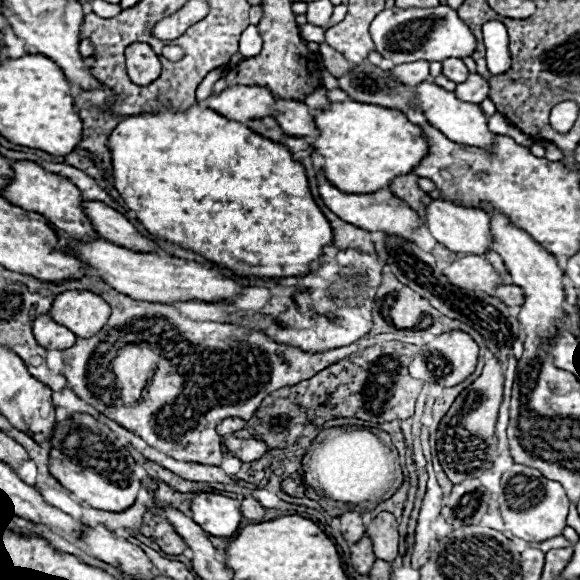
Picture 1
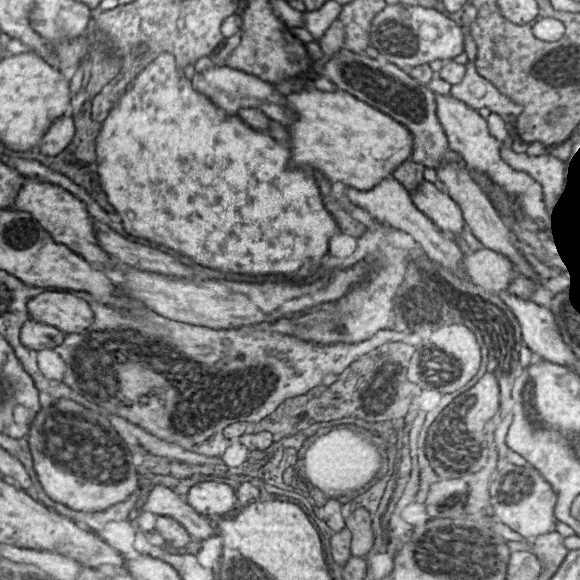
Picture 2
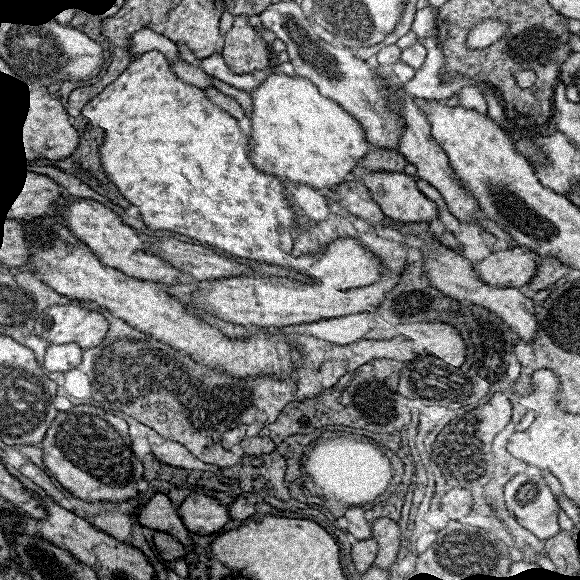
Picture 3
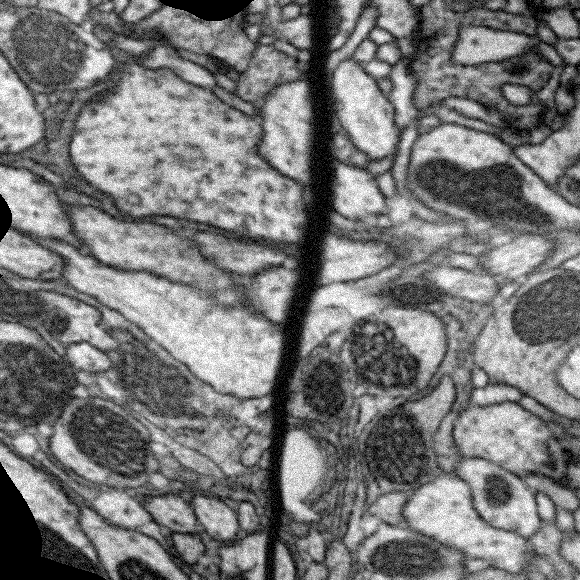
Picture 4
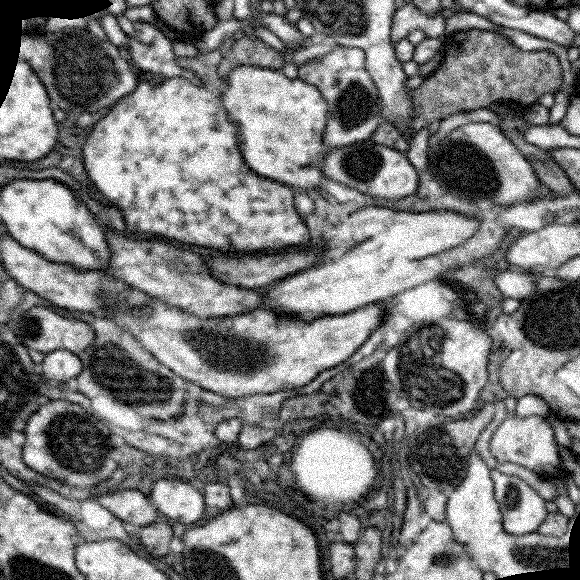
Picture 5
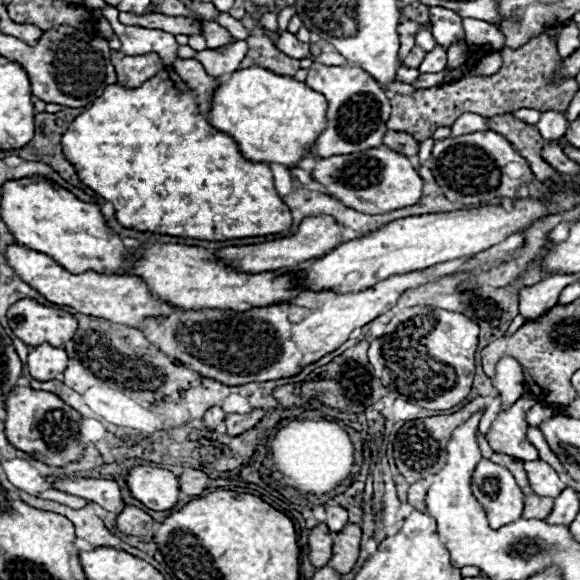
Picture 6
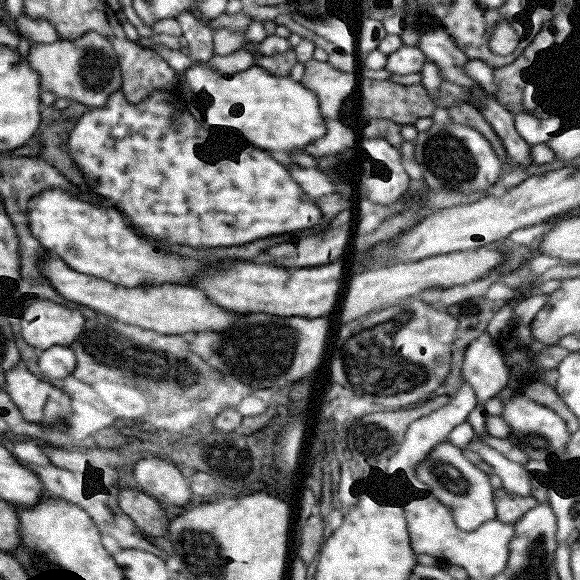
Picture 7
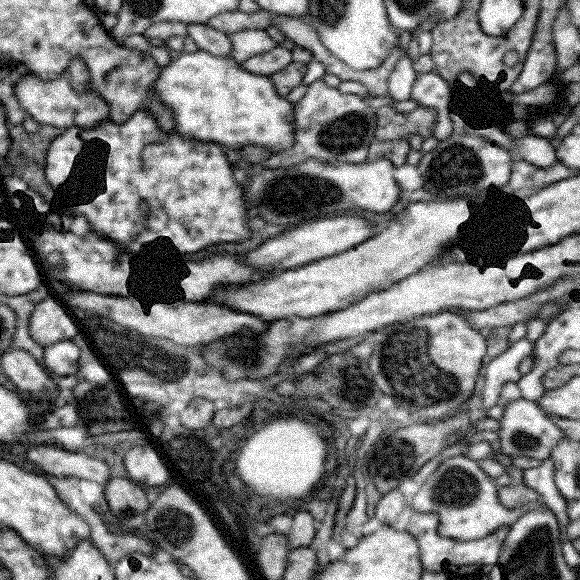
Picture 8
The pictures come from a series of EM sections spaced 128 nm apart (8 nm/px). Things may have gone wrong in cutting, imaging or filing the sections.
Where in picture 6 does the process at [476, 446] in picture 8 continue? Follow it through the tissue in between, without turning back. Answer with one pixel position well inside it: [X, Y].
[543, 480]

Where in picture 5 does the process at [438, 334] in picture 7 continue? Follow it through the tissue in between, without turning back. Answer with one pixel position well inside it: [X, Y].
[465, 350]

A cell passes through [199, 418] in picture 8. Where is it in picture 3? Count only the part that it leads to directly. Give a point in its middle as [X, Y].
[233, 436]

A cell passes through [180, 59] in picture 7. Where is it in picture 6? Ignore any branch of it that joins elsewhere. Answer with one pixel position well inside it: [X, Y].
[222, 62]

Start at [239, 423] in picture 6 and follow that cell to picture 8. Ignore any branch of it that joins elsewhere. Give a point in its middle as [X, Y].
[226, 418]

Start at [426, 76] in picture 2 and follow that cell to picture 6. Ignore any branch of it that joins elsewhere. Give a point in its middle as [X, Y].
[417, 55]

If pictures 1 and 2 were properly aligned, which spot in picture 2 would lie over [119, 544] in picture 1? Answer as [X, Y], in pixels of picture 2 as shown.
[126, 546]

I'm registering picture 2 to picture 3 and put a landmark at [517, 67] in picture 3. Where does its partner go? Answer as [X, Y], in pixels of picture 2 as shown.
[536, 92]

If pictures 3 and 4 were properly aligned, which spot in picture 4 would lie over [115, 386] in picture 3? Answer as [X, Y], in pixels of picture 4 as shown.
[142, 392]

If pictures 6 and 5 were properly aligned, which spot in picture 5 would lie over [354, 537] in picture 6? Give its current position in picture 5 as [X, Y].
[366, 547]

